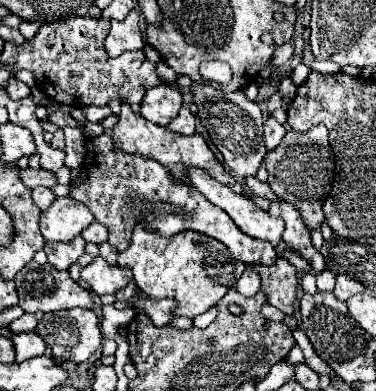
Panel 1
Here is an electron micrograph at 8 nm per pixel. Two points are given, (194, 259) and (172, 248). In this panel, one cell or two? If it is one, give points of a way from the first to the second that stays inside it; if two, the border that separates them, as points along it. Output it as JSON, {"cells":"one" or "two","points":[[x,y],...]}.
{"cells":"one","points":[[185,247]]}

